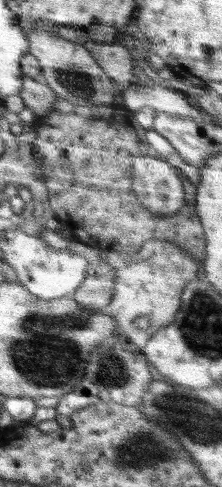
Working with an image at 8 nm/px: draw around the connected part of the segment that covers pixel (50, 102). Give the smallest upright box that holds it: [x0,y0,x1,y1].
[18,75,60,117]

